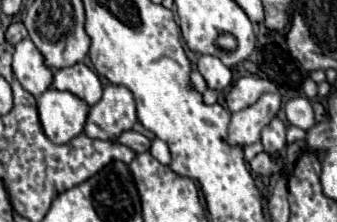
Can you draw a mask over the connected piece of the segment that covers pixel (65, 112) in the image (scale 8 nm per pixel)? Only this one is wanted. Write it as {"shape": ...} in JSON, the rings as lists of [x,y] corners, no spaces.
{"shape":[[[46,89],[38,99],[38,115],[42,131],[56,145],[66,143],[82,133],[88,105],[68,91]]]}

